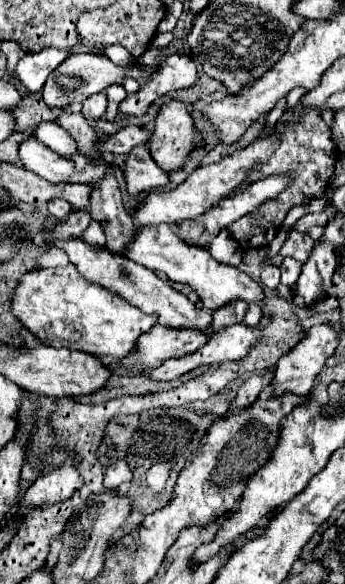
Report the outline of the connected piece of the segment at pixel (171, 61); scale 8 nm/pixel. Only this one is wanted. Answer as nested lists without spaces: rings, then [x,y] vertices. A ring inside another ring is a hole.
[[[168,55],[154,77],[140,87],[138,93],[128,95],[120,103],[120,111],[126,115],[142,117],[150,109],[150,105],[166,93],[190,89],[198,81],[196,63],[186,55]]]

